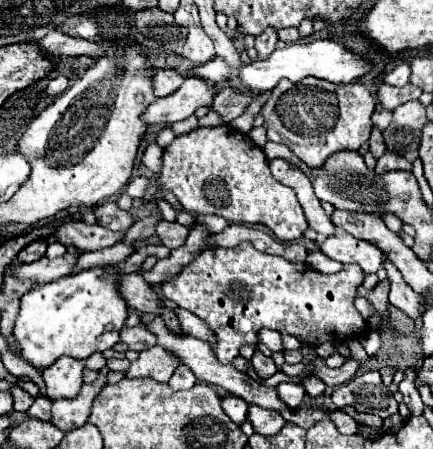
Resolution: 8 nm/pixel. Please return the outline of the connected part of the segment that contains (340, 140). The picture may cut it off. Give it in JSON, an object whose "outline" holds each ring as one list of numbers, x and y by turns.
{"outline":[[307,78,303,84,279,82,271,98,263,104,261,116,265,118,263,126,267,128,269,140,285,144,307,166,319,168,331,154,339,150,359,150,369,140,373,110,375,100,359,82,335,86,331,82]]}

